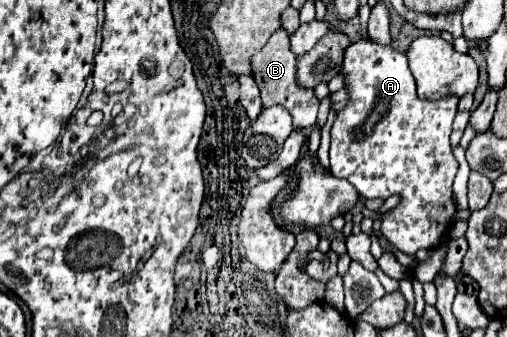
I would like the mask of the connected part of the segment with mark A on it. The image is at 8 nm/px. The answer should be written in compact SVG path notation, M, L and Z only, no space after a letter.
M356 41L344 53L342 73L346 75L346 87L350 91L350 101L332 127L330 143L330 171L336 177L350 181L358 193L366 199L390 195L402 195L402 201L382 217L380 233L402 253L416 255L420 249L436 249L440 241L448 237L450 215L454 213L452 201L452 181L458 171L458 161L454 159L450 147L450 131L456 115L458 97L446 97L440 101L422 101L416 95L416 83L408 69L406 55L398 53L394 47L384 47L372 41Z

